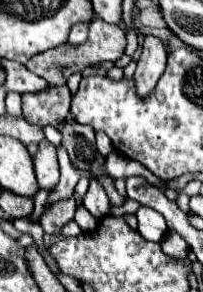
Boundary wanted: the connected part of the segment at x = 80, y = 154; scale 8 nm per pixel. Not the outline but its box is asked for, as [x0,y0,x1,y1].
[61,121,103,175]

